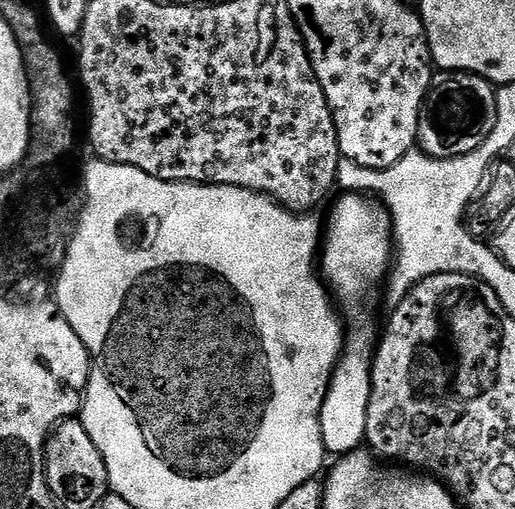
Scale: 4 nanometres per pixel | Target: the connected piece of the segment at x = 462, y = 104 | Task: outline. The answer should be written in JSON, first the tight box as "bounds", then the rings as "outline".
{"bounds":[418,71,498,160],"outline":[[[437,71],[432,77],[432,87],[424,98],[418,126],[419,151],[435,160],[453,160],[470,154],[490,138],[498,122],[497,89],[486,78],[473,72]]]}

